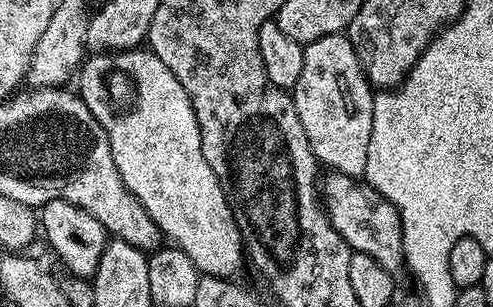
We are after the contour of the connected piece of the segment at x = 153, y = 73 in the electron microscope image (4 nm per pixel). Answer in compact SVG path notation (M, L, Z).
M148 48L91 53L80 67L81 74L82 79L76 85L77 93L100 128L104 128L112 148L112 160L128 192L144 204L148 216L152 216L163 235L169 241L171 238L174 241L171 243L192 260L199 275L233 279L242 266L242 258L244 262L244 239L216 172L212 172L208 160L204 160L200 124L192 100L188 92L184 92L184 84L180 84L180 80L168 72L164 60Z

